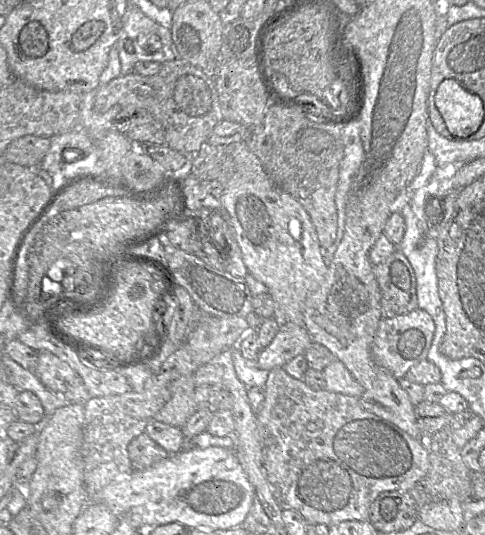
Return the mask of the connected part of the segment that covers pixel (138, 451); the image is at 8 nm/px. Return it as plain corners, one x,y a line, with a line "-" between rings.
145,432
134,438
127,447
133,471
146,470
168,458
170,454
153,441

